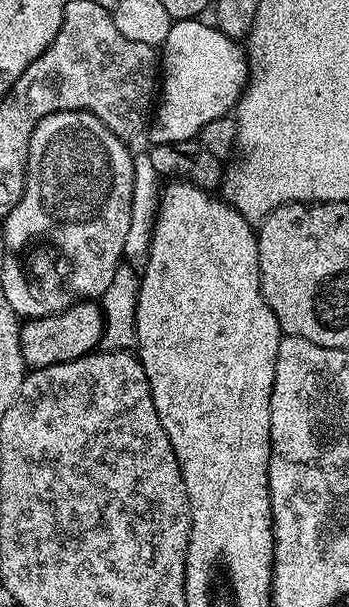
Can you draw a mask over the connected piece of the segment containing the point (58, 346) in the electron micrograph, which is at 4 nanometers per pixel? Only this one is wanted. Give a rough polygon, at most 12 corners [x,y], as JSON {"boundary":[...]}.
{"boundary":[[90,299],[19,331],[30,369],[101,346],[105,322]]}

